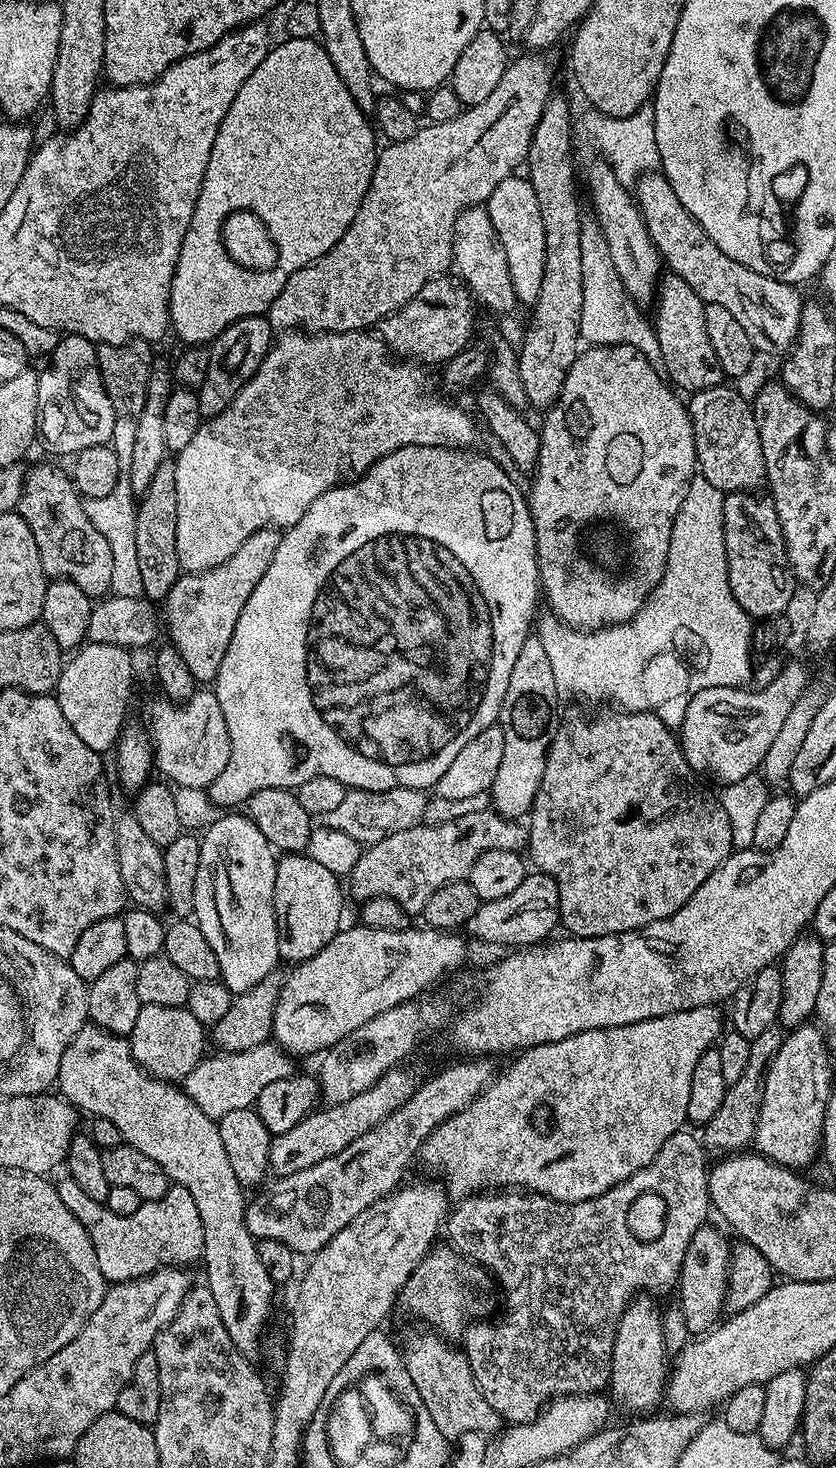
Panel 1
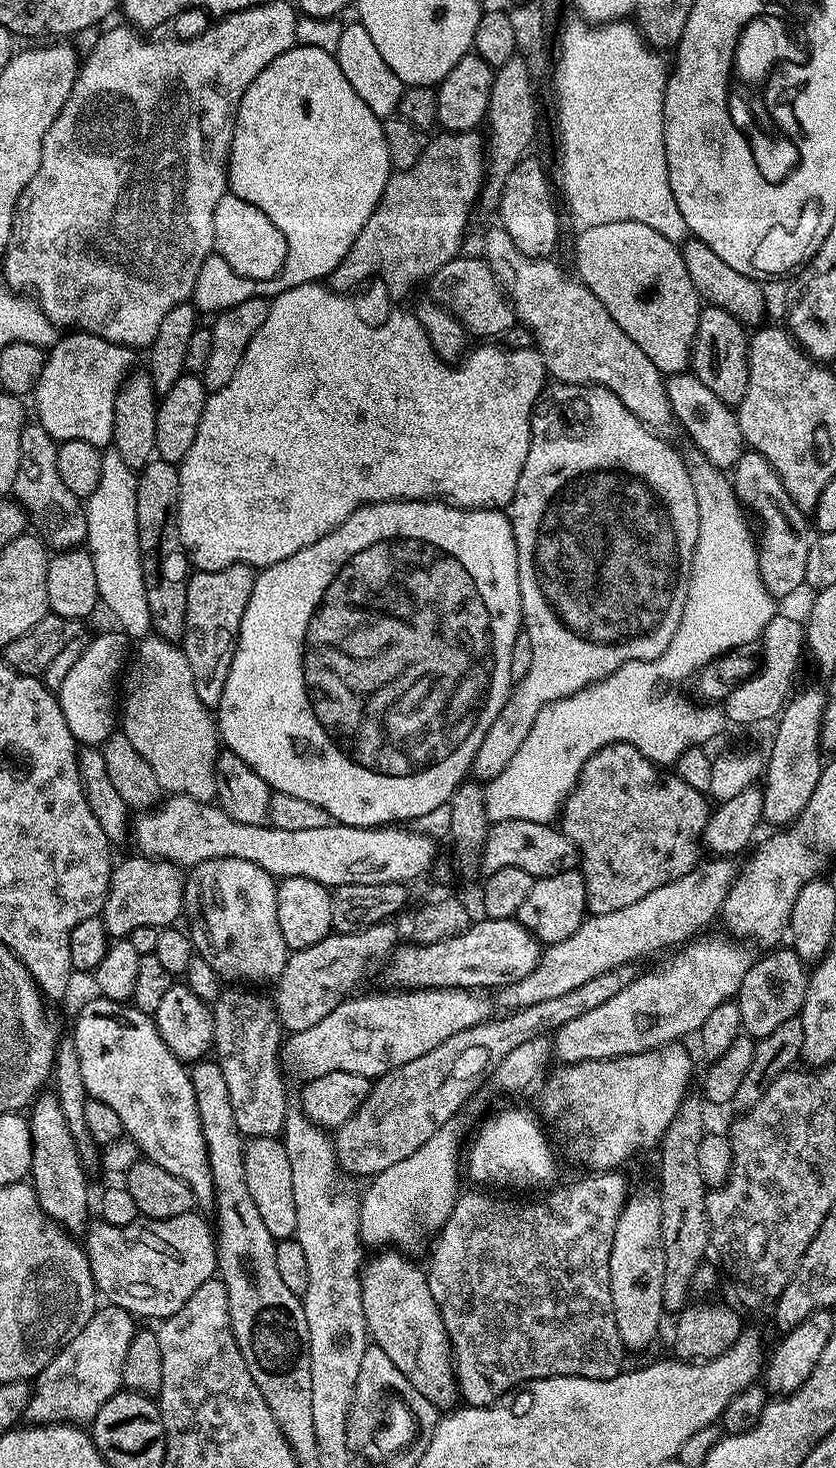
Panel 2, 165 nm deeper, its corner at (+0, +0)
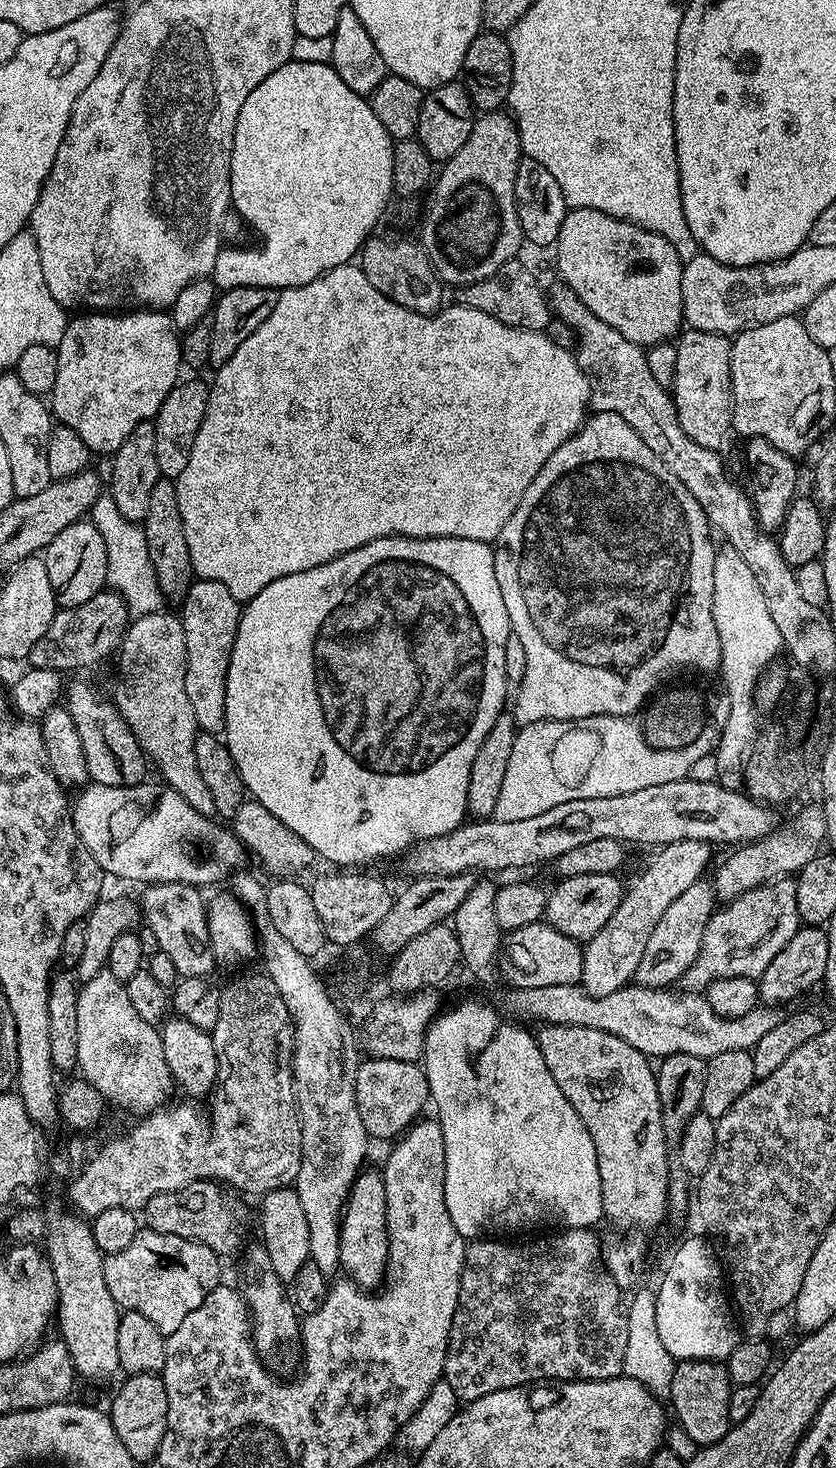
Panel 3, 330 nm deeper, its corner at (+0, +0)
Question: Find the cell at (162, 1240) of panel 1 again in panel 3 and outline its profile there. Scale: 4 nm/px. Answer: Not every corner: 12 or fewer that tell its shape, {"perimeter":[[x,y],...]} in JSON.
{"perimeter":[[142,1230],[105,1256],[117,1308],[165,1337],[221,1287],[221,1257]]}

